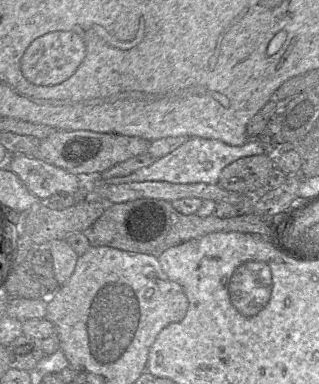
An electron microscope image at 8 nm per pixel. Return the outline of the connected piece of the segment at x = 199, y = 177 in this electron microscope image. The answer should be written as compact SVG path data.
M191 137L183 145L171 153L156 159L152 164L143 167L127 176L113 177L104 180L109 184L130 182L164 181L175 184L205 183L218 184L220 173L224 167L242 157L261 155L265 149L256 139L249 139L242 146L231 146L222 141L202 137Z

